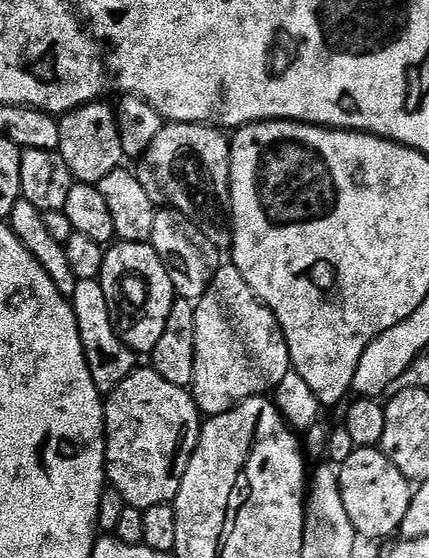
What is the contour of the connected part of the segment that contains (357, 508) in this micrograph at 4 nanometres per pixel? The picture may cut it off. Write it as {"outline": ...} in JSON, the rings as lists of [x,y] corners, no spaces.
{"outline":[[[358,448],[350,460],[339,465],[342,500],[357,535],[361,539],[395,535],[402,520],[406,520],[406,508],[410,508],[413,483],[402,476],[398,468],[394,468],[392,461],[379,448]]]}

